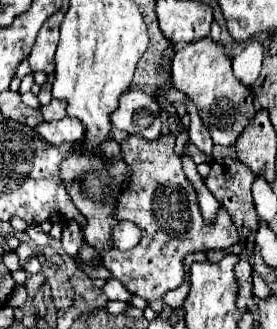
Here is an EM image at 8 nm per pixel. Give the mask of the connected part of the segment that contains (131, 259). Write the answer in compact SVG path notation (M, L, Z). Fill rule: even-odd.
M130 134L122 142L122 158L132 168L132 186L118 200L114 218L120 222L134 222L142 238L128 250L120 252L110 248L102 256L102 266L110 270L112 278L118 278L130 294L144 300L158 300L164 292L182 284L182 256L202 250L222 250L236 244L236 228L230 215L221 207L216 222L206 226L198 208L196 192L190 180L182 172L180 156L174 152L174 136L162 134L158 140L146 140L139 134Z

